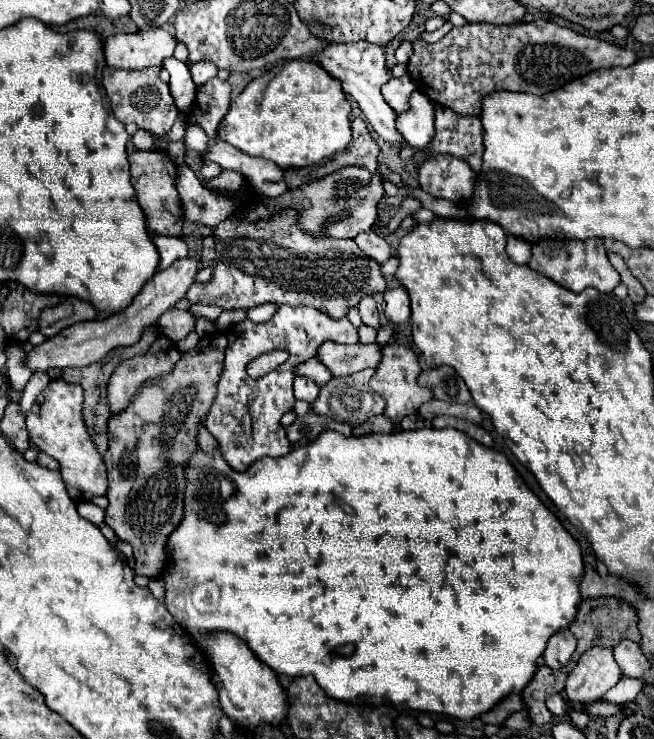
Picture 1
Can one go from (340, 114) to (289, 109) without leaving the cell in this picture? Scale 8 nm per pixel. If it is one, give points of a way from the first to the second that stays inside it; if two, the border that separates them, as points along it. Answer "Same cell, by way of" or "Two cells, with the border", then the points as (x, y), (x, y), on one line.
Same cell, by way of (304, 111)

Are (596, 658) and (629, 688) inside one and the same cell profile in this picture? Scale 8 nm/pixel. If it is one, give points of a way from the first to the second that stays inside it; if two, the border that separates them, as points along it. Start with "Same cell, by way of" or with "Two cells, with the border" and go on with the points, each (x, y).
Two cells, with the border (602, 699), (602, 696), (605, 693), (608, 693), (614, 686), (616, 686), (616, 684), (618, 684), (618, 682), (623, 678), (623, 676)

